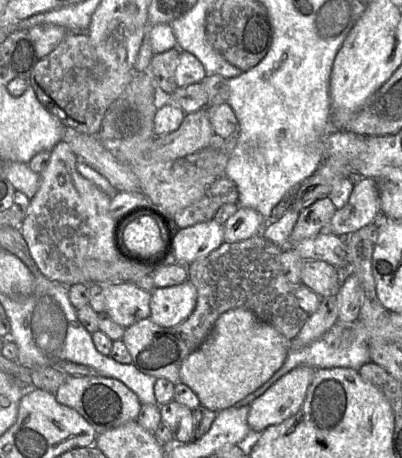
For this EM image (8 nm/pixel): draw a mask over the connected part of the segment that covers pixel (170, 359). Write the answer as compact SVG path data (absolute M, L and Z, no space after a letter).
M258 234L243 241L223 243L207 257L188 265L188 279L197 290L197 303L194 311L186 320L173 327L162 327L150 318L146 318L125 328L121 340L131 354L134 366L144 374L156 379L165 378L177 385L181 382L180 367L183 360L202 345L221 314L236 308L250 310L259 320L273 326L287 340L294 339L310 316L297 302L295 291L298 285L291 284L282 271L280 262L282 251L283 248L266 239L263 234Z

